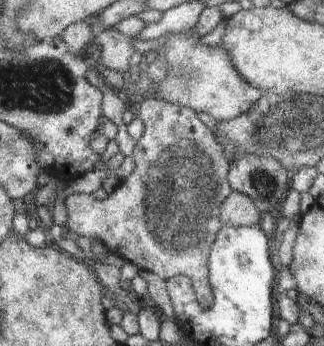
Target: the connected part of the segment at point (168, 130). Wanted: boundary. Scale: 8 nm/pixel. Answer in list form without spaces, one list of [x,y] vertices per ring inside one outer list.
[[[149,93],[145,98],[137,100],[134,107],[134,112],[143,121],[144,131],[141,138],[136,142],[132,154],[136,167],[134,171],[125,177],[121,185],[117,187],[115,192],[108,196],[108,198],[99,200],[95,199],[93,195],[87,193],[73,193],[66,197],[66,226],[71,233],[78,234],[79,236],[86,236],[93,240],[100,240],[103,245],[107,246],[110,250],[110,255],[122,257],[125,261],[136,264],[139,269],[144,269],[148,272],[153,272],[167,280],[177,275],[185,275],[191,279],[192,287],[196,292],[199,304],[204,307],[210,307],[213,304],[214,296],[212,293],[212,286],[210,285],[208,276],[208,258],[210,250],[217,233],[223,228],[224,224],[220,220],[220,210],[223,201],[231,194],[232,188],[228,181],[228,170],[230,163],[225,159],[223,154],[223,147],[215,139],[213,131],[205,125],[198,117],[197,112],[192,108],[184,107],[169,101],[165,101],[152,93]]]

